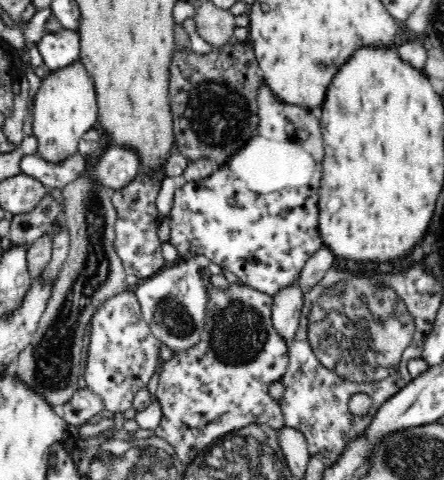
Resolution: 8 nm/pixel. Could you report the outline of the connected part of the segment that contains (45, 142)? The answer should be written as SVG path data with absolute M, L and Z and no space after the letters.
M80 60L73 61L61 70L51 71L43 78L34 97L33 135L40 144L37 153L50 162L73 158L82 136L98 127L97 95L93 79Z

